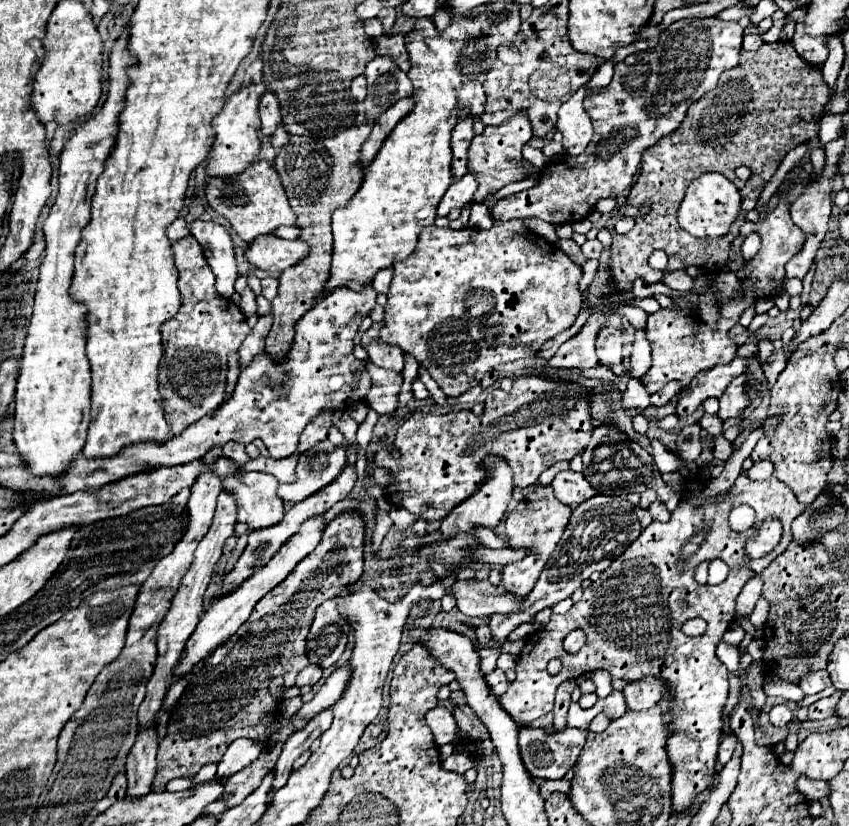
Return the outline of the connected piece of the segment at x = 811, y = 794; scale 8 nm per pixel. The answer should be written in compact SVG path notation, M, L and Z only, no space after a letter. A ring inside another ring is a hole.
M802 775L797 780L797 790L807 796L807 800L819 801L821 798L830 794L830 785L823 780L809 780Z

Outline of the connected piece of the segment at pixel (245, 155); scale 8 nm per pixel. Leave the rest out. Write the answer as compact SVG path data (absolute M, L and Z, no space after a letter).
M251 82L249 86L239 86L239 90L225 100L223 110L213 118L215 138L213 138L213 146L209 152L209 162L205 166L207 180L237 176L239 172L247 170L255 162L255 158L259 158L259 152L261 152L259 98L265 92L267 92L267 86L263 82L261 84Z

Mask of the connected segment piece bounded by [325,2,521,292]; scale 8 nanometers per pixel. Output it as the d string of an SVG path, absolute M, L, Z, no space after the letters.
M507 2L499 14L505 14L505 20L495 22L497 12L485 10L473 18L457 18L443 32L435 28L429 18L417 18L415 28L405 34L405 46L409 54L411 68L407 72L409 80L415 86L413 110L401 118L401 122L393 128L393 132L383 142L375 160L367 166L363 184L359 192L349 200L347 206L333 212L333 262L331 262L331 278L327 282L325 292L331 292L337 286L345 286L347 280L373 280L375 272L393 262L407 258L415 246L421 230L431 226L437 216L437 204L441 202L445 190L451 186L451 132L459 122L459 112L469 110L469 118L477 120L483 114L483 82L491 62L497 58L497 48L503 42L511 42L519 32L519 8L517 2Z

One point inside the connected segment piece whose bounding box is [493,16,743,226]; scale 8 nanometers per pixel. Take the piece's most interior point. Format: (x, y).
(650, 92)

